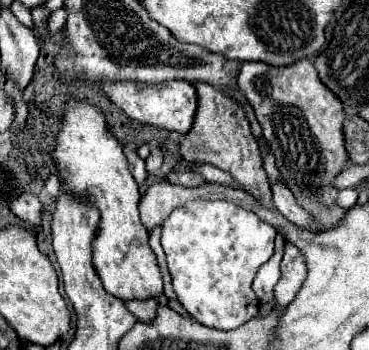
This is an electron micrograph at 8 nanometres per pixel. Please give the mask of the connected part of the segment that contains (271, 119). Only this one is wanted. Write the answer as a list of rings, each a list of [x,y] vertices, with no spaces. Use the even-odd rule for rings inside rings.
[[[303,58],[303,62],[279,66],[279,70],[275,70],[275,66],[263,66],[263,62],[243,62],[237,84],[253,106],[263,138],[277,158],[281,182],[293,192],[299,206],[313,216],[319,230],[325,232],[339,226],[347,210],[335,202],[339,190],[331,184],[347,164],[343,142],[343,122],[347,114],[343,112],[343,102],[319,82],[313,60]]]

